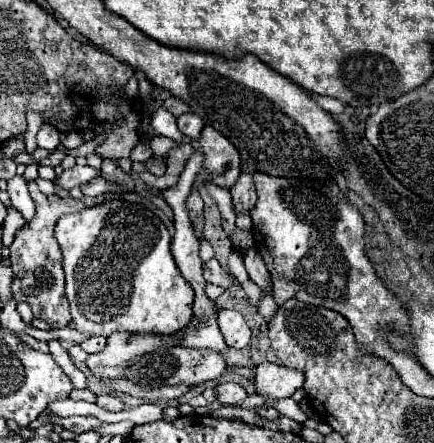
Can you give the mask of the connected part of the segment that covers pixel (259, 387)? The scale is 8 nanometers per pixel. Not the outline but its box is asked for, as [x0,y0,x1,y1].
[254,363,304,399]

